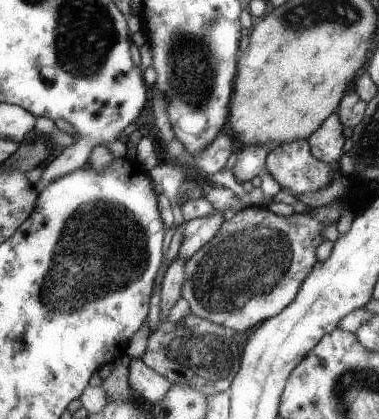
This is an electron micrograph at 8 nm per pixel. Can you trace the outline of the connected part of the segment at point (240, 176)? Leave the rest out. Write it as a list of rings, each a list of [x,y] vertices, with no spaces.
[[[269,146],[239,147],[236,152],[236,162],[232,167],[236,181],[246,182],[256,176],[261,176],[265,171],[269,150]]]

